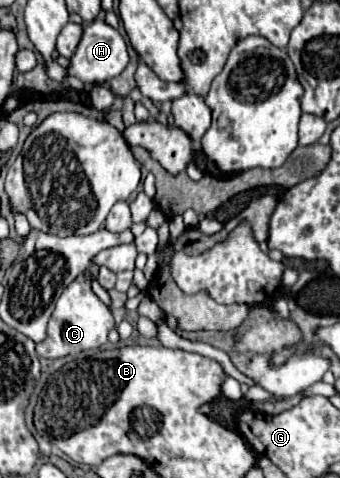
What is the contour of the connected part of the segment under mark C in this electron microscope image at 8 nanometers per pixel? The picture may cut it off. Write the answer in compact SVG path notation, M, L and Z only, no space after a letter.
M96 264L91 266L81 274L71 286L67 286L57 300L57 306L53 310L53 316L47 326L47 338L37 344L37 354L43 358L63 358L71 359L88 358L95 352L103 348L107 342L107 334L111 328L115 328L111 310L93 294L89 282L87 282L87 273L92 269L99 269Z

